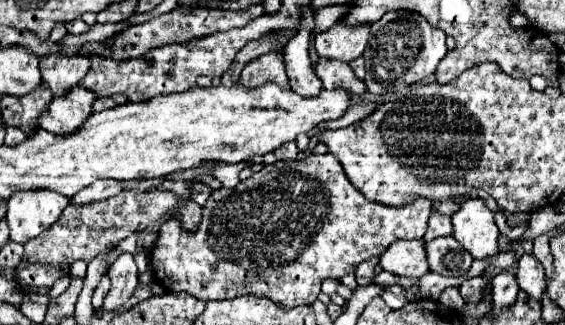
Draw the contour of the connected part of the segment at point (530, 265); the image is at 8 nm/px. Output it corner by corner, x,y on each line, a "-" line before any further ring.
523,254
519,258
519,270
517,270
517,284
519,284
519,290
527,292
531,298
535,300
543,300
543,294
545,294
545,286
547,286
547,280
545,280
545,270
543,266
529,254

